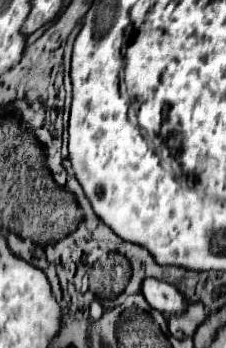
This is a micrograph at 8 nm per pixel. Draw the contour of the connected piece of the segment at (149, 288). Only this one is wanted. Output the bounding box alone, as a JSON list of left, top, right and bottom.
[141,277,185,315]

